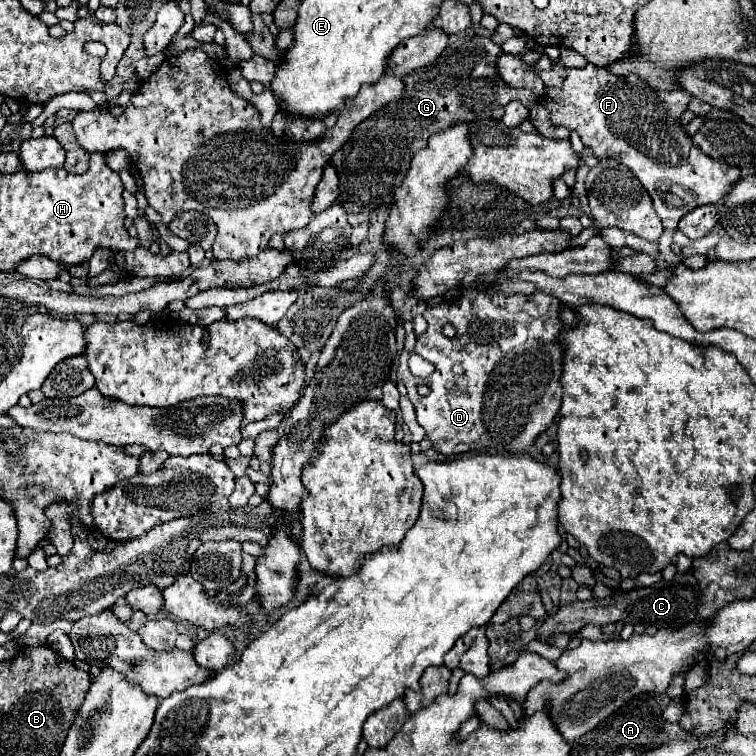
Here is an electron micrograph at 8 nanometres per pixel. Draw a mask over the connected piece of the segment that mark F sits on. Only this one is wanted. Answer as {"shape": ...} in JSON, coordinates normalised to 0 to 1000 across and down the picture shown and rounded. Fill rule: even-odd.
{"shape":[[[776,83],[771,91],[749,91],[745,115],[721,115],[718,139],[726,147],[726,157],[734,168],[750,168],[753,173],[763,173],[771,192],[784,197],[790,210],[816,210],[821,218],[832,221],[835,229],[848,239],[858,261],[864,263],[864,276],[874,287],[880,303],[896,303],[896,295],[909,279],[919,274],[948,269],[978,234],[980,224],[946,213],[933,205],[911,181],[911,176],[901,165],[901,152],[909,144],[914,126],[906,118],[893,120],[872,120],[864,118],[845,99],[813,99]]]}

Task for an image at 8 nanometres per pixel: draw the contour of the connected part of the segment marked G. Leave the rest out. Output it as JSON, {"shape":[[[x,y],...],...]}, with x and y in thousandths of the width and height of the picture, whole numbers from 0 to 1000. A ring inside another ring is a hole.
{"shape":[[[612,49],[594,60],[575,83],[533,102],[536,120],[522,136],[499,144],[488,157],[470,168],[464,184],[438,208],[448,229],[448,261],[456,279],[496,279],[507,261],[520,261],[541,226],[541,216],[554,197],[565,194],[570,179],[594,168],[647,155],[660,139],[684,131],[694,142],[708,139],[708,126],[697,118],[671,115],[655,94],[655,78],[665,65],[644,49]]]}

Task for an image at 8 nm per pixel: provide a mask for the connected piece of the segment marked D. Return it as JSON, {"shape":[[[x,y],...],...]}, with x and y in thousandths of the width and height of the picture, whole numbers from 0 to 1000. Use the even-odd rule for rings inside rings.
{"shape":[[[618,385],[602,401],[567,406],[560,419],[567,435],[552,446],[546,467],[575,483],[575,491],[562,501],[570,512],[565,525],[552,520],[557,501],[544,496],[538,478],[541,464],[528,470],[525,499],[538,512],[538,525],[549,536],[552,557],[562,567],[573,591],[589,602],[618,599],[620,594],[660,594],[684,599],[700,591],[716,575],[742,538],[742,493],[745,464],[742,451],[745,425],[739,419],[745,401],[724,388],[702,390],[657,390],[639,385]],[[684,414],[702,414],[702,446],[684,454],[679,446]],[[589,427],[599,427],[604,443],[591,448],[583,440]],[[663,451],[681,451],[681,459],[663,459]]]}

